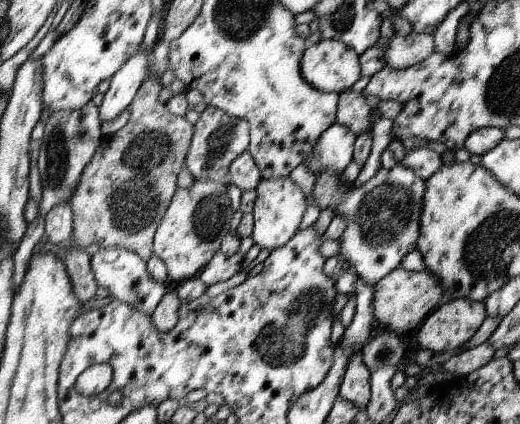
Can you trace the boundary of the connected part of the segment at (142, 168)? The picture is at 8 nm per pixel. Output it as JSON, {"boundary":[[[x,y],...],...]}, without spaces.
{"boundary":[[[146,77],[146,80],[142,83],[140,89],[138,89],[134,100],[128,105],[127,110],[130,113],[128,123],[126,123],[122,129],[116,131],[116,133],[102,136],[101,143],[98,145],[92,161],[86,165],[78,189],[73,197],[71,207],[73,212],[73,229],[72,243],[70,243],[70,245],[86,251],[90,257],[96,255],[97,251],[116,246],[128,248],[130,252],[136,252],[138,256],[144,258],[146,261],[149,260],[150,257],[153,256],[153,239],[156,237],[158,227],[161,226],[165,212],[169,210],[173,196],[177,194],[177,178],[180,171],[185,168],[185,160],[188,158],[189,148],[192,146],[192,133],[194,133],[194,131],[192,131],[192,125],[186,121],[184,116],[176,117],[176,115],[170,112],[169,103],[160,103],[160,101],[158,101],[158,95],[160,95],[160,89],[162,89],[162,85],[160,85],[158,81],[154,81],[154,79],[158,78],[159,77]]]}

